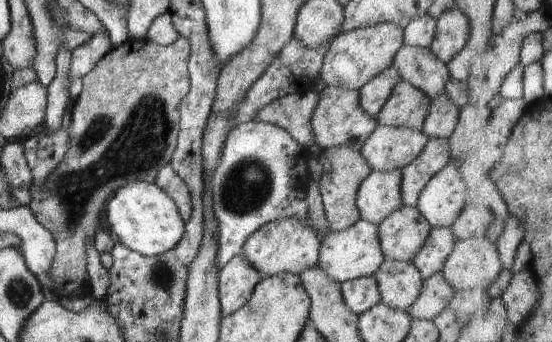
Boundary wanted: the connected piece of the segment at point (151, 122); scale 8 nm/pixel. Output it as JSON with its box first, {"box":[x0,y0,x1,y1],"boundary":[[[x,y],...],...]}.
{"box":[28,36,192,297],"boundary":[[[179,36],[172,44],[162,46],[149,39],[135,39],[129,37],[120,46],[113,47],[111,51],[107,52],[98,62],[97,65],[87,74],[82,77],[82,91],[76,99],[71,111],[71,125],[70,131],[70,144],[67,153],[59,162],[59,165],[52,171],[47,181],[44,181],[43,186],[35,186],[34,182],[30,187],[32,201],[28,208],[34,213],[35,219],[45,226],[49,233],[56,241],[56,256],[51,262],[50,276],[52,279],[52,286],[59,297],[61,296],[80,296],[89,290],[89,274],[86,262],[85,244],[91,242],[94,238],[97,225],[99,223],[99,213],[105,205],[105,201],[112,197],[112,195],[120,188],[133,182],[147,182],[154,183],[157,172],[165,164],[169,164],[176,148],[178,140],[178,133],[180,132],[180,103],[187,97],[191,89],[190,77],[188,74],[188,59],[192,47],[190,41],[183,36]]]}

